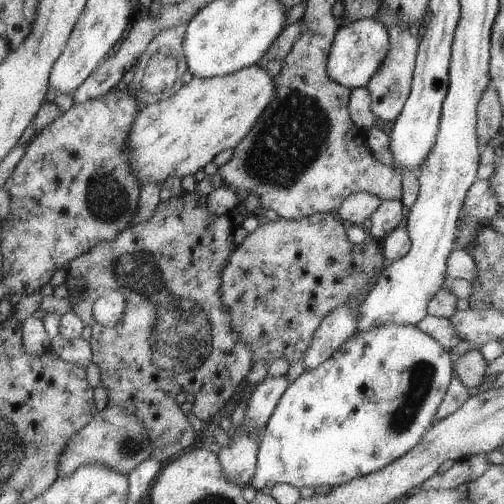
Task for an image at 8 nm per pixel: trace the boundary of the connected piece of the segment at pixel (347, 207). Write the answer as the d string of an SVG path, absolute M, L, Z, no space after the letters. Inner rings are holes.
M370 193L351 194L340 205L336 216L344 224L361 225L371 217L371 214L382 204L382 199Z

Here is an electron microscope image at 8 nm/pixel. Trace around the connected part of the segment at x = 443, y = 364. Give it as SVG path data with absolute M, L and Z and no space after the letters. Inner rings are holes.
M386 323L362 333L356 332L340 346L332 358L312 370L304 371L288 385L259 436L257 469L251 486L256 490L260 490L264 486L273 487L278 483L286 483L298 488L301 486L313 488L315 486L328 486L328 488L332 488L379 471L388 466L388 463L404 456L412 450L413 446L416 446L417 442L420 442L424 433L433 425L437 408L441 405L453 377L453 362L449 352L435 338L424 334L416 325Z

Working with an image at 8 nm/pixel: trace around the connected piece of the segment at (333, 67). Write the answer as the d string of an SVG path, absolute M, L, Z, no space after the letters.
M376 18L362 19L340 26L326 59L326 72L333 81L350 90L364 87L386 58L389 46L389 32Z

